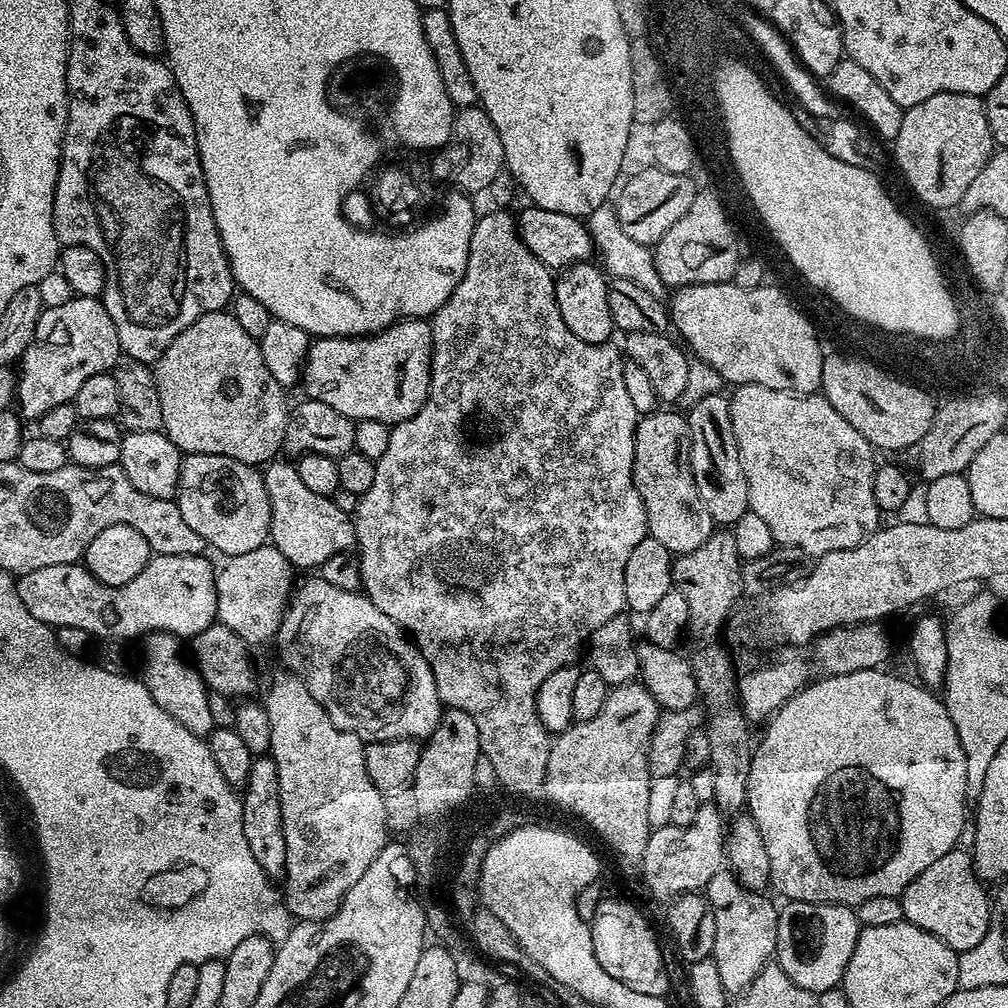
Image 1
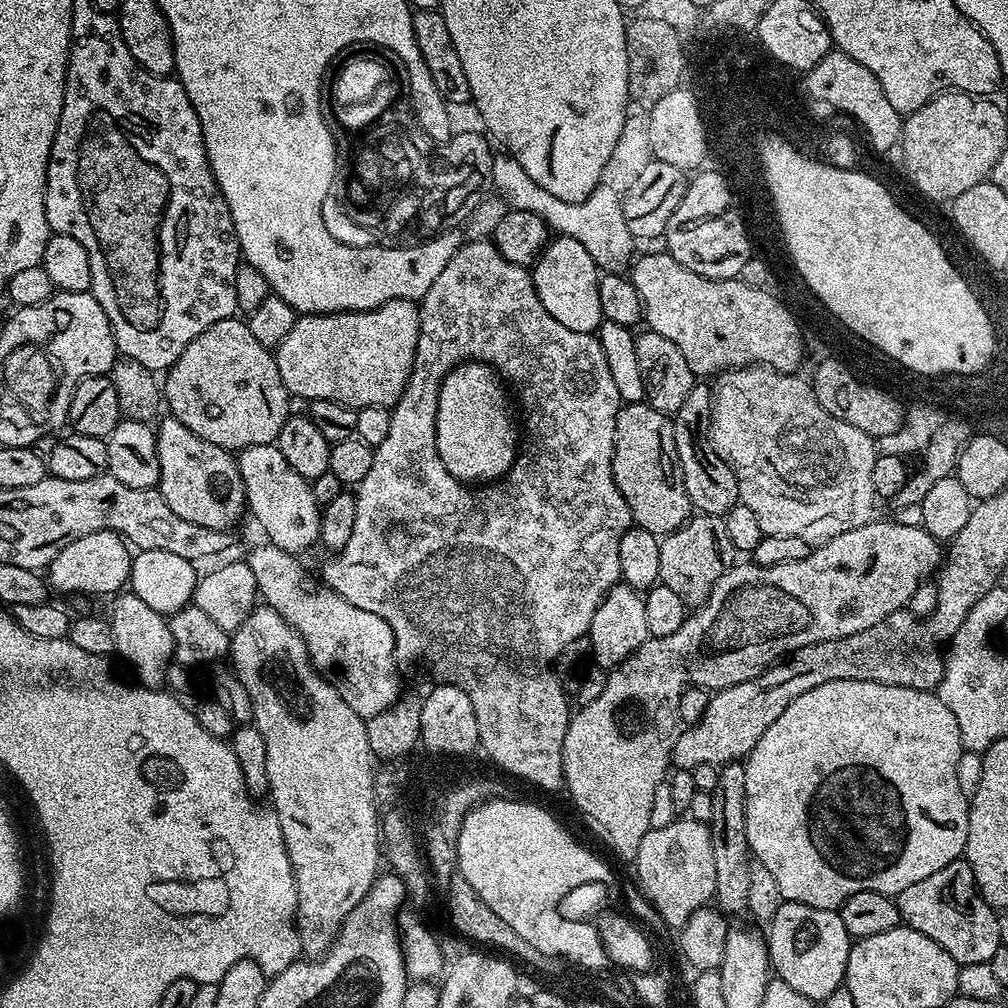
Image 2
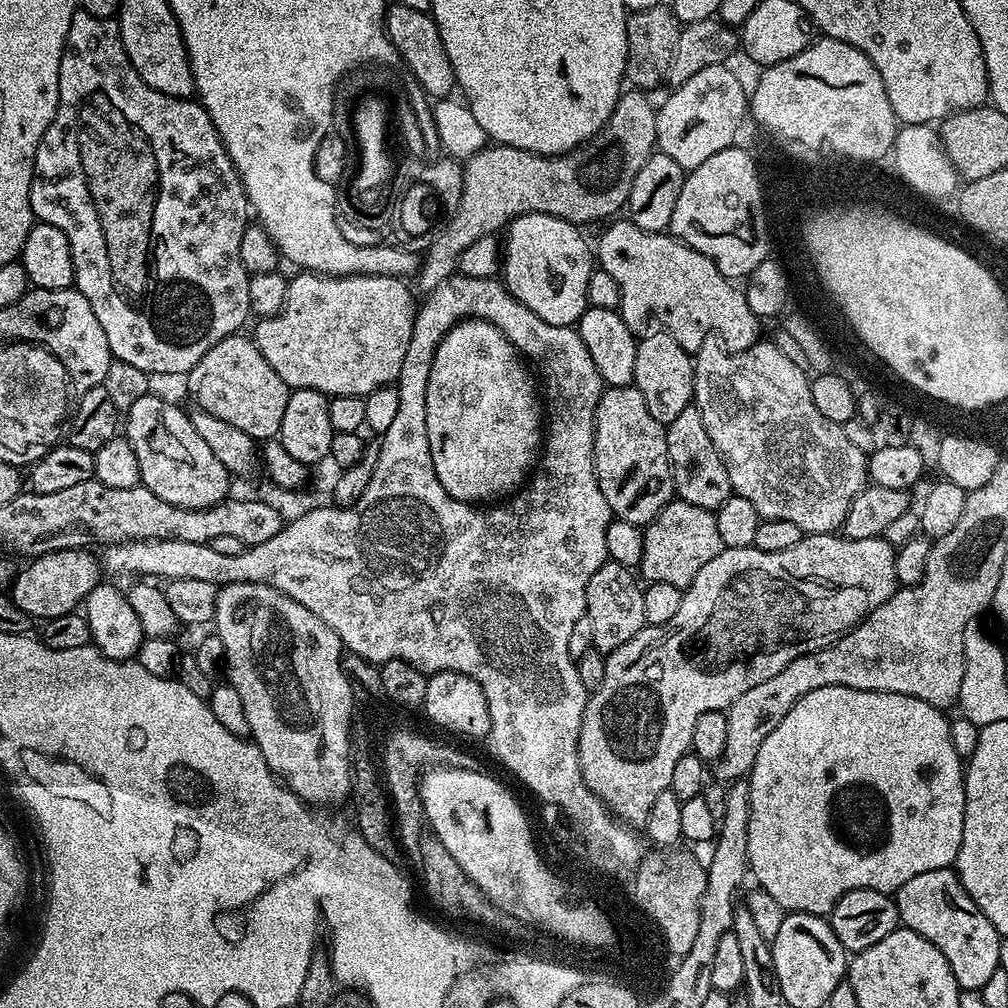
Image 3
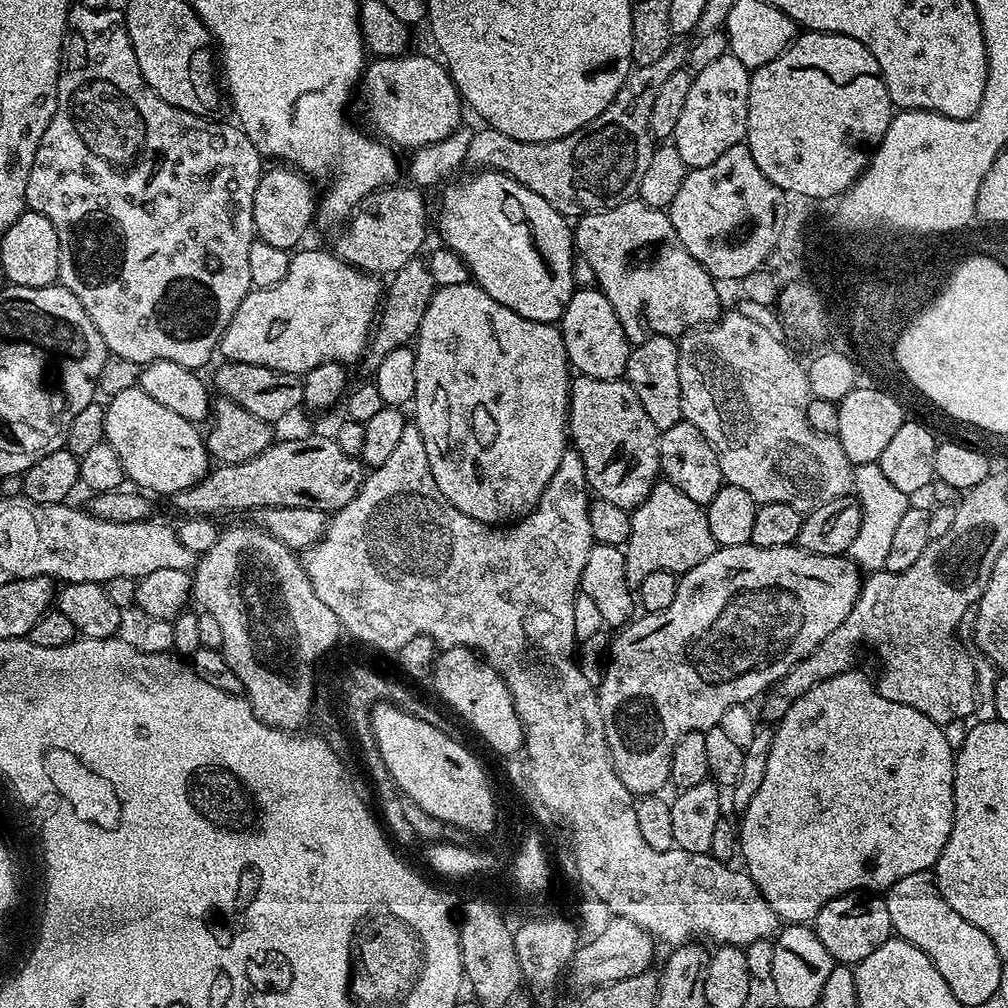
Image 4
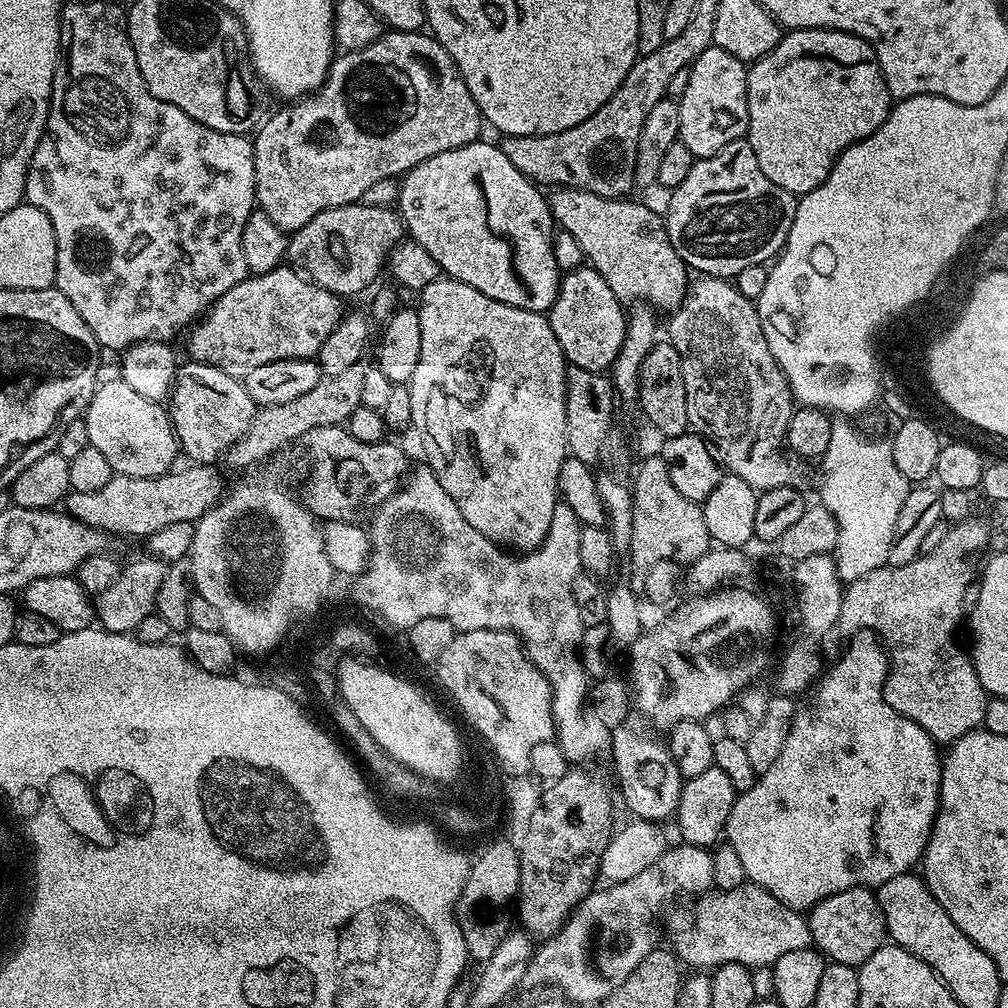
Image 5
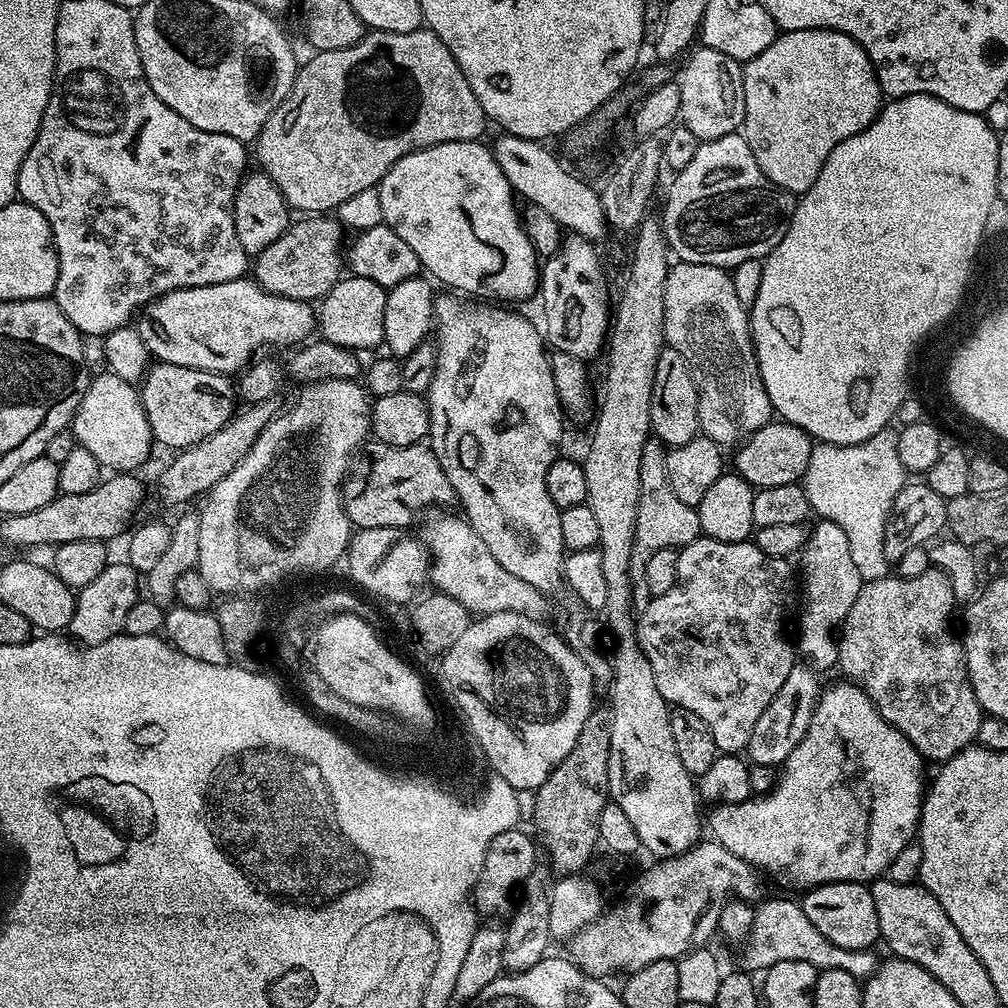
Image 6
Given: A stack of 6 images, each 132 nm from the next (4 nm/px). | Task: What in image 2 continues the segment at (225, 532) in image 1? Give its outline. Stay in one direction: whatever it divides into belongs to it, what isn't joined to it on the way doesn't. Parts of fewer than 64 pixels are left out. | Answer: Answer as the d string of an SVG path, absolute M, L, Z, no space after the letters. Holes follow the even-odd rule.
M164 419L159 421L160 428L158 424L155 433L156 453L160 459L158 491L166 506L170 506L178 518L186 518L186 522L194 522L210 530L235 529L240 515L246 512L244 483L237 457L198 438L198 434L186 430L182 422Z

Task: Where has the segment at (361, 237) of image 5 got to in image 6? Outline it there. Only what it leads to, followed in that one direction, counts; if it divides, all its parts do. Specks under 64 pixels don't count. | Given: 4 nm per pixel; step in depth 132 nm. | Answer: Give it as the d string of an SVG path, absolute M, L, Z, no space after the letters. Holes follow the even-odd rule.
M312 214L300 221L289 223L288 228L266 250L254 258L250 272L257 284L279 296L319 301L342 279L346 260L342 255L340 239L346 235L339 220L328 214Z

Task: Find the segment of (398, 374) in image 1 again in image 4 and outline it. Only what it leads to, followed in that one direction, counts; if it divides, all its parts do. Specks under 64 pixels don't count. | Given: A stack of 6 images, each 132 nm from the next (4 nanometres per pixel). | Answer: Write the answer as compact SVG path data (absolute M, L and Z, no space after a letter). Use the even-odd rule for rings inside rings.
M303 248L291 253L290 270L286 270L282 282L269 288L253 288L246 298L242 298L242 306L234 310L234 318L230 318L230 326L226 326L220 339L218 352L224 355L225 361L266 366L270 370L303 377L316 366L334 363L351 366L363 357L382 303L381 281L350 266L331 251Z

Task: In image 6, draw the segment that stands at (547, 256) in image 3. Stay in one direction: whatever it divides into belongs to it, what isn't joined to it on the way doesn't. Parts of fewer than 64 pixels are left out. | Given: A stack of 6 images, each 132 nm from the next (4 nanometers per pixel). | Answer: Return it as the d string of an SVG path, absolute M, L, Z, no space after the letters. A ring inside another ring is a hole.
M480 140L442 142L406 154L390 166L378 187L384 223L410 245L414 254L418 254L421 269L429 272L427 275L433 281L441 280L448 287L445 289L472 298L497 296L500 302L528 300L537 295L540 286L538 257L530 238L524 233L524 222L518 204L516 208L518 200L512 183L506 174L502 174L487 143L484 145Z

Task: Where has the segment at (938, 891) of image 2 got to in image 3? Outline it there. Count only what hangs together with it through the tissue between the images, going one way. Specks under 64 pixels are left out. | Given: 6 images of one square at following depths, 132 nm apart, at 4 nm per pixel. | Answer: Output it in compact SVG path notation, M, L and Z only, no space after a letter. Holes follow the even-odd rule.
M939 868L917 874L894 893L894 899L900 924L914 930L914 934L922 934L926 942L934 942L934 946L942 950L942 958L950 962L950 970L954 970L954 978L961 990L980 992L984 989L994 970L1000 968L1002 937L998 930L994 930L990 918L978 910L974 898L966 894L955 871Z

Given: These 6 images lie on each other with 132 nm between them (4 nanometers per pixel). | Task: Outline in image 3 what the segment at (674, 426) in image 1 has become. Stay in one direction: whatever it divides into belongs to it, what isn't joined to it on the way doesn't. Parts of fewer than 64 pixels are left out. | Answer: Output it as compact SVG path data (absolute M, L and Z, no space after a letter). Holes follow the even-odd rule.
M634 386L627 388L605 387L598 398L594 414L594 470L598 486L602 486L602 498L610 506L613 517L631 524L647 526L662 509L674 499L672 467L666 450L666 428L646 410L646 398Z

